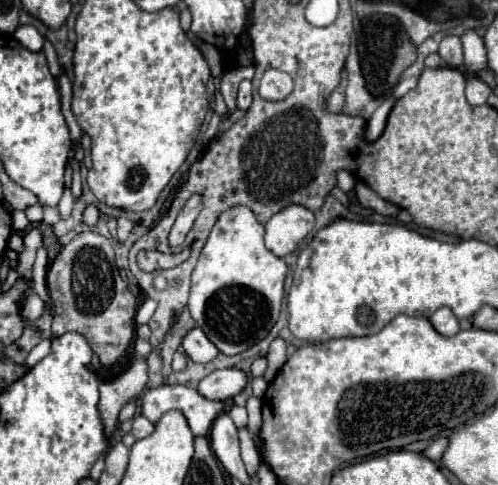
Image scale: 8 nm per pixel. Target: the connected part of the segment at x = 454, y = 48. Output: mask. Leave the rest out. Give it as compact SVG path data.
M445 36L439 46L439 56L453 68L463 64L463 46L459 36Z

